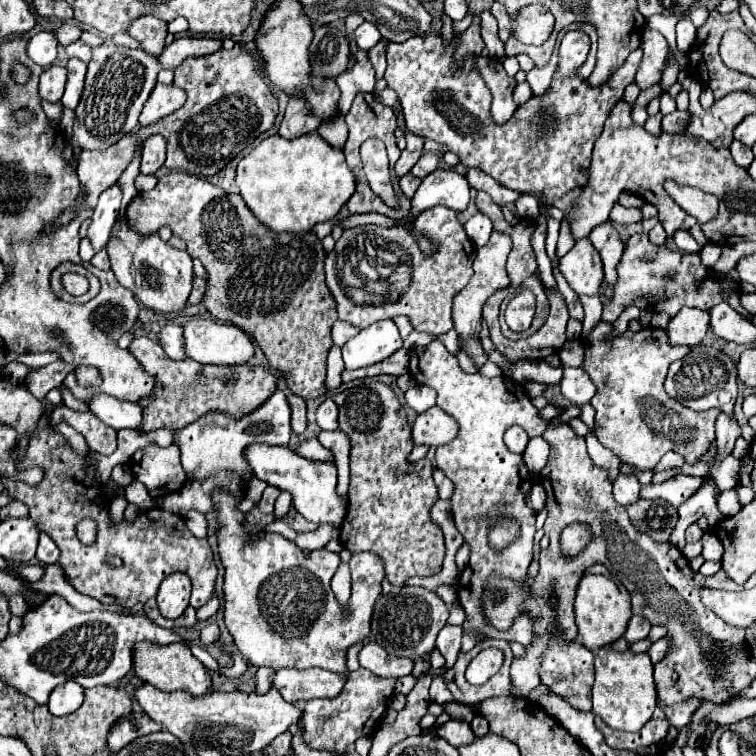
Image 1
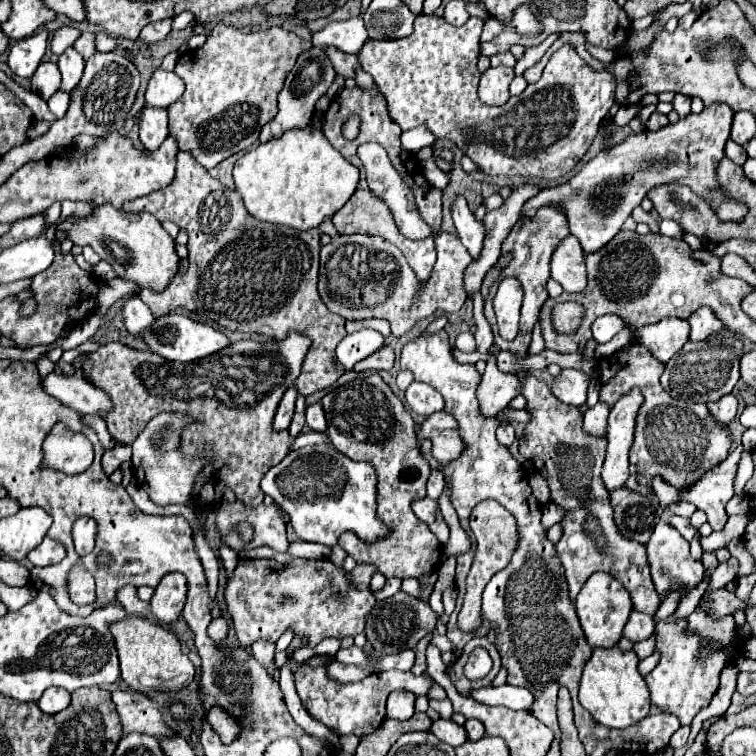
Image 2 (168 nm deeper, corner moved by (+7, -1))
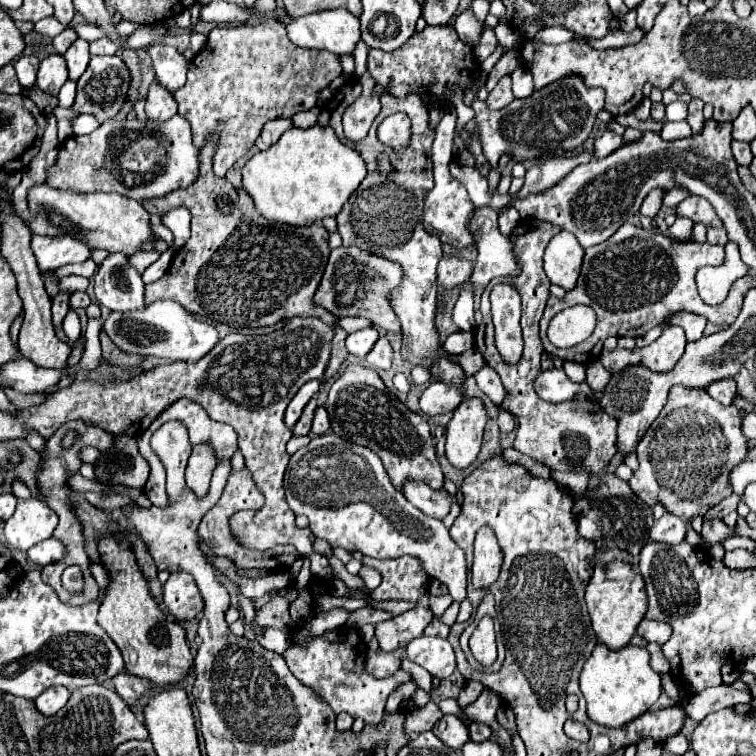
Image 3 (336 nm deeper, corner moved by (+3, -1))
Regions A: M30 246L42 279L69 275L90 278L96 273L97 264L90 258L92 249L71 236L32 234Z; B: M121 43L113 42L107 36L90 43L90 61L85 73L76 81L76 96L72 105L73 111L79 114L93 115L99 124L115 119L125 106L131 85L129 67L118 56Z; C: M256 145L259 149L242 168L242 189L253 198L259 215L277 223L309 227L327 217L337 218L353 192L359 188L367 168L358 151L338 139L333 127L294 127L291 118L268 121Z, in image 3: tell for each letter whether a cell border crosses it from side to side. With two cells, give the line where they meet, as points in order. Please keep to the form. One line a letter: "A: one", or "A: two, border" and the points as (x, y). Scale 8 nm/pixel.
A: two, border (90, 258), (81, 262), (69, 262), (51, 271), (46, 270), (42, 273)
B: two, border (117, 54), (103, 54), (90, 56)
C: two, border (293, 127), (289, 128), (265, 150), (259, 150)

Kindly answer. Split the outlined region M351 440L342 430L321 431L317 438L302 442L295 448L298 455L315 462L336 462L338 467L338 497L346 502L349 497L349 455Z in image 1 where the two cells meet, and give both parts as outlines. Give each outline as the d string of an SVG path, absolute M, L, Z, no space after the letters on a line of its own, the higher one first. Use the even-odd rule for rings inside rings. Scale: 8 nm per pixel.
M342 430L321 431L317 439L322 446L334 453L334 459L338 467L338 485L336 492L338 497L346 502L349 497L349 455L351 449L351 440Z
M311 438L306 440L306 442L302 442L295 448L295 452L310 461L335 462L334 453L322 446L317 438Z

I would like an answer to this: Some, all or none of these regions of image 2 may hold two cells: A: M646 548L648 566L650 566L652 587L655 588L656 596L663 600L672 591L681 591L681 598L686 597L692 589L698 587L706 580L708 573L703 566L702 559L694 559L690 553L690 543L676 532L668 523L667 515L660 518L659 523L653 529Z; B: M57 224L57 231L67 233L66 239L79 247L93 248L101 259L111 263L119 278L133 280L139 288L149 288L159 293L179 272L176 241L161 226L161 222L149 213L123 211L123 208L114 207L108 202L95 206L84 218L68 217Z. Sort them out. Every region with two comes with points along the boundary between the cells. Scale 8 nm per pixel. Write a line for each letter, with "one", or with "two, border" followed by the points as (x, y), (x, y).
A: one
B: one

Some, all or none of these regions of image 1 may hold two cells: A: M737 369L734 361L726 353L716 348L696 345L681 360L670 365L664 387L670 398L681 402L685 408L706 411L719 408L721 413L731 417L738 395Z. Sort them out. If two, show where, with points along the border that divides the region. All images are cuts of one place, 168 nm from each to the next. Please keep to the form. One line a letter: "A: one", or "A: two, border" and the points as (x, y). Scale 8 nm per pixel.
A: one

